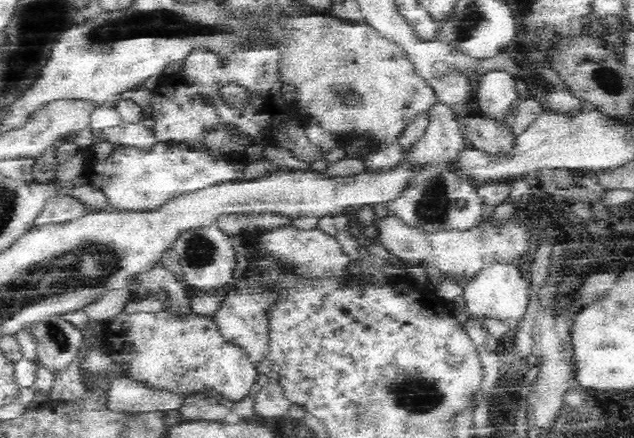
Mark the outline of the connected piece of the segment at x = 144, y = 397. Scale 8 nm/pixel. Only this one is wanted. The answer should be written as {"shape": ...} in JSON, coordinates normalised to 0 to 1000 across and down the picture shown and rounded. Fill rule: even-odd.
{"shape":[[[196,858],[174,868],[170,927],[186,941],[237,941],[251,936],[282,936],[289,932],[290,900],[271,895],[263,886],[238,886],[226,872]]]}

